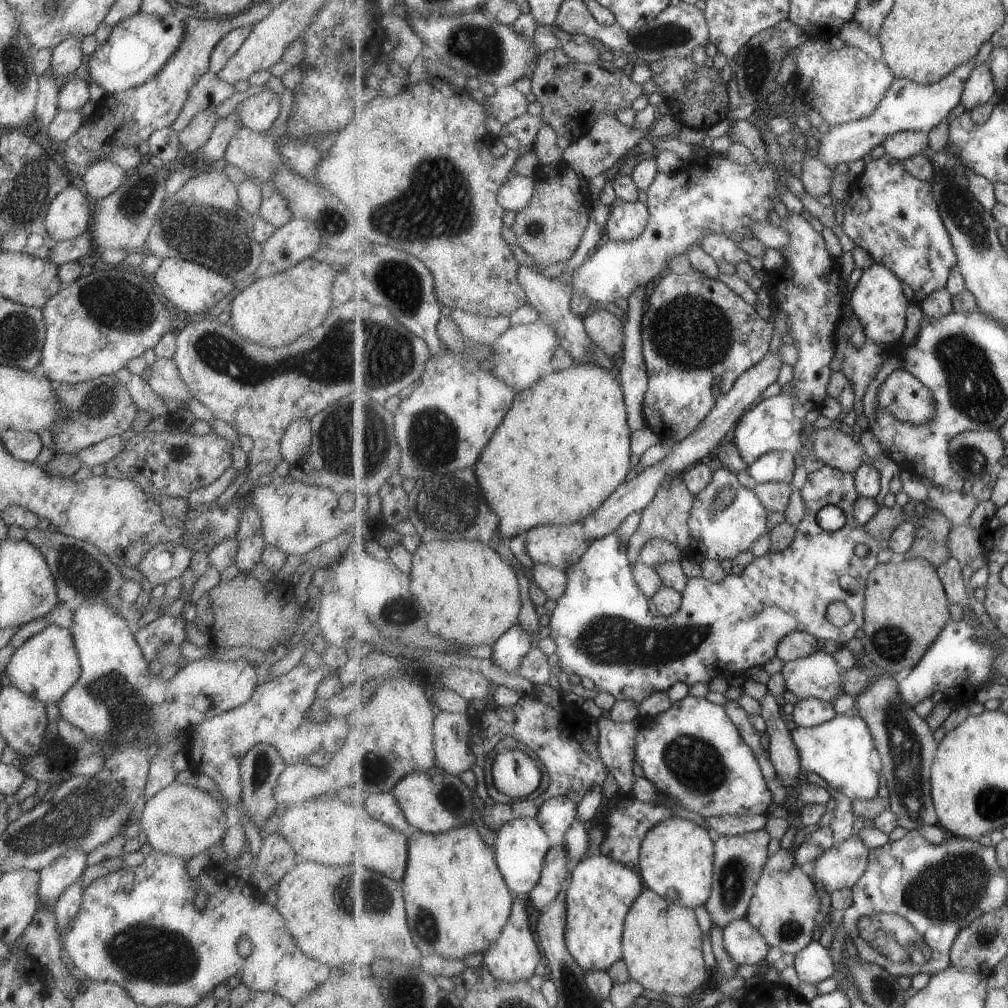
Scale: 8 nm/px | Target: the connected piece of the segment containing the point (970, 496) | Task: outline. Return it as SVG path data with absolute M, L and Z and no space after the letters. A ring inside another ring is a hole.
M932 488L926 504L946 513L956 526L968 525L970 517L981 503L972 490L943 492L940 488Z

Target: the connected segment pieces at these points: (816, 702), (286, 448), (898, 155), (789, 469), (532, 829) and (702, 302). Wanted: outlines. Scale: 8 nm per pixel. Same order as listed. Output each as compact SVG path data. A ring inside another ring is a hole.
M818 697L797 700L792 715L798 726L817 727L825 722L834 720L838 712L834 710L834 703Z
M306 419L295 420L284 433L281 440L283 460L294 469L297 462L302 460L311 445L311 421Z
M900 131L890 135L883 146L895 159L905 161L927 153L930 146L930 134L924 131Z
M773 450L750 465L748 471L758 483L782 481L791 484L796 476L796 470L798 466L793 452Z
M520 817L507 822L498 832L497 861L509 887L517 897L527 897L537 888L545 871L545 860L553 847L552 838L536 817Z
M694 269L694 274L677 274L671 272L665 276L660 277L659 284L654 288L650 294L650 305L646 311L643 322L643 335L645 340L645 355L647 356L647 363L650 370L650 384L644 403L644 414L647 418L648 426L654 429L656 434L659 434L662 438L673 438L676 441L686 440L693 432L701 426L705 421L705 418L714 410L714 407L718 404L719 398L722 395L727 395L733 390L737 380L749 371L752 367L755 367L758 363L769 355L770 344L774 340L774 323L772 320L764 320L760 316L760 312L756 310L753 304L750 304L745 298L742 298L733 288L730 288L728 284L722 282L720 279L710 278L706 273Z

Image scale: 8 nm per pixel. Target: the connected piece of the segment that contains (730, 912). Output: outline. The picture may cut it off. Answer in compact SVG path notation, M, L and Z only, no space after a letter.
M768 830L748 831L741 835L721 835L717 840L717 862L713 895L706 908L713 922L725 928L733 920L745 919L749 914L758 881L762 878L766 863L769 862L770 842L773 836Z

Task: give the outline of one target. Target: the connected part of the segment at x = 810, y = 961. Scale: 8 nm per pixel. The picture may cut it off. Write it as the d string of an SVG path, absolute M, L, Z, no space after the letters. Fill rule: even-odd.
M814 940L805 950L796 954L794 966L804 982L815 985L832 978L838 972L833 952L818 940Z

